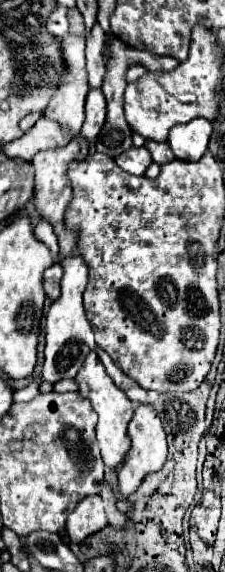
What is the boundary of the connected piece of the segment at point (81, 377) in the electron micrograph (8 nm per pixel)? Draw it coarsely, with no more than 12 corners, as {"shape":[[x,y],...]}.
{"shape":[[97,353],[75,381],[99,415],[97,441],[109,469],[123,465],[133,403]]}

